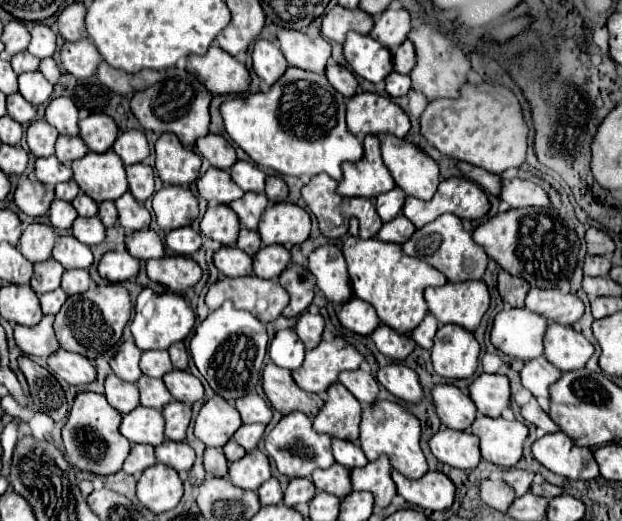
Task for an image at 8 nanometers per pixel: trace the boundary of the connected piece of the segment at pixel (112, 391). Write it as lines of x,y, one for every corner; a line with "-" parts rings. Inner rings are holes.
109,374
107,380
105,380
105,398
121,414
127,414
127,412
131,412
133,408
139,406
139,390
137,390
137,386
117,378
115,374

